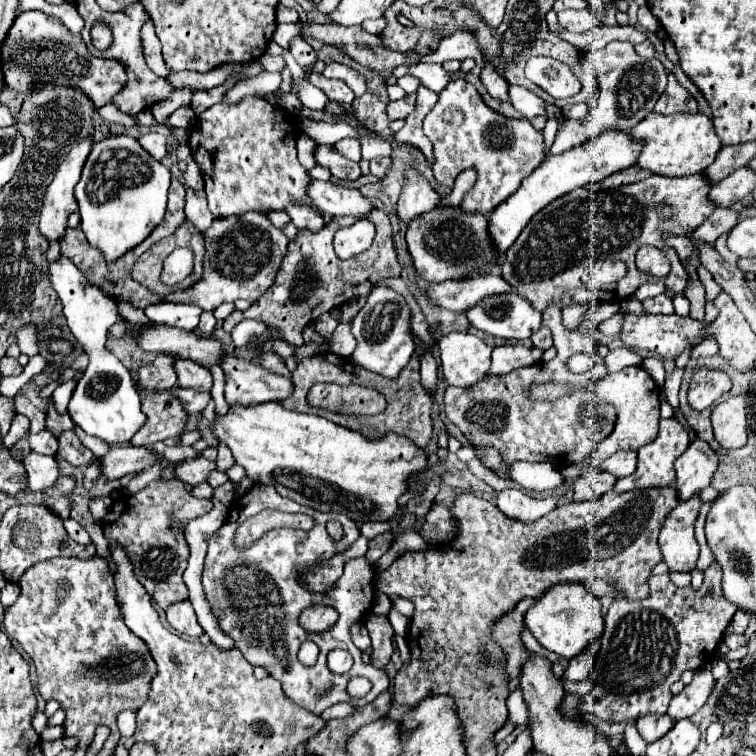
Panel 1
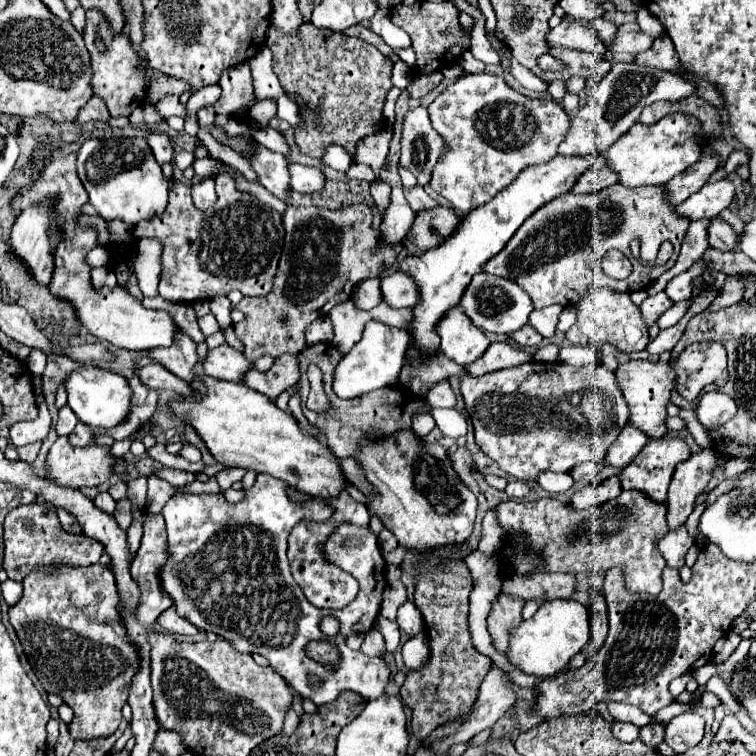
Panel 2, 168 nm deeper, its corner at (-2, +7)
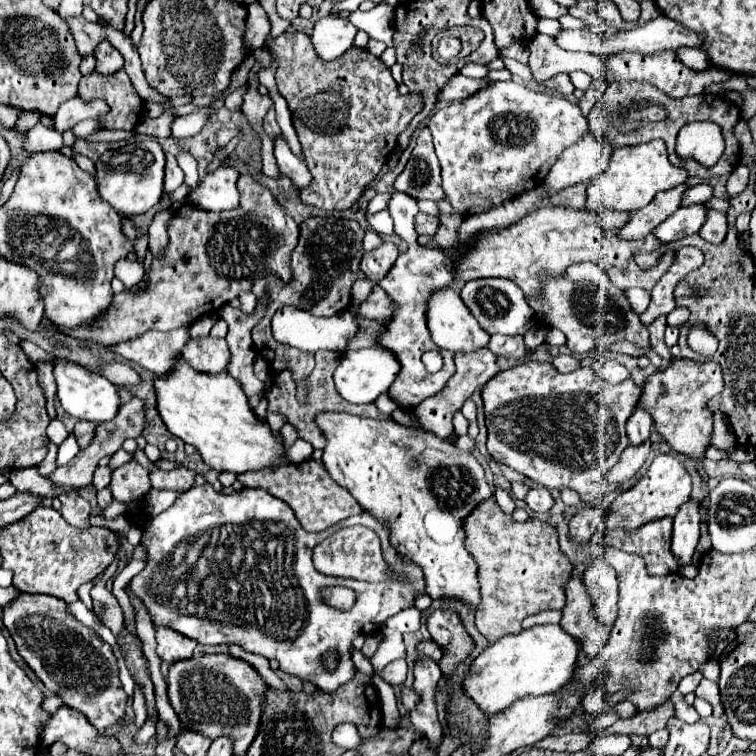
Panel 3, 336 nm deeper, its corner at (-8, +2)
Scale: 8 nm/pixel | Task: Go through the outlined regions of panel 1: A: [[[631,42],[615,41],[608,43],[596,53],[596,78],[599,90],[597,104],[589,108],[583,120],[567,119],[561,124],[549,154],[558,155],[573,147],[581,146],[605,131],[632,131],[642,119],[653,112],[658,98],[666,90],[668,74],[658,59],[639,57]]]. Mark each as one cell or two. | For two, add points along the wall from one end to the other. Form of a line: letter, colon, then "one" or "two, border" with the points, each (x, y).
A: one

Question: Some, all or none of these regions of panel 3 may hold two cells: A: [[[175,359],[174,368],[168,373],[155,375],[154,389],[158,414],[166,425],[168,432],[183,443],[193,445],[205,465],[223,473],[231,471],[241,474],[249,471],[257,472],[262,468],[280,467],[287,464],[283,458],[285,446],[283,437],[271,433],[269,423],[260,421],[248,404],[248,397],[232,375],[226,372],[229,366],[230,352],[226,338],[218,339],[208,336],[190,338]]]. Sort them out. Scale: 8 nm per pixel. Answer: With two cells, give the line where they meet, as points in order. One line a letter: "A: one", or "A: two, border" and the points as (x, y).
A: two, border (181, 355), (197, 370), (211, 373), (225, 372)

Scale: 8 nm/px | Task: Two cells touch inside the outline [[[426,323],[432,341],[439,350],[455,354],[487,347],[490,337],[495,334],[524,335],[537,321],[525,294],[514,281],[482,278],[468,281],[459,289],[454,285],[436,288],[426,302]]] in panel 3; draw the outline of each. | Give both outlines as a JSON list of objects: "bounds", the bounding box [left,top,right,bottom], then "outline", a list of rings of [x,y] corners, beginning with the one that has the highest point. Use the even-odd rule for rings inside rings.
[{"bounds":[460,278,537,336],"outline":[[[482,278],[466,282],[460,288],[460,296],[478,324],[490,336],[524,335],[537,323],[534,311],[526,302],[525,294],[514,281],[503,278]]]},{"bounds":[426,285,491,354],"outline":[[[454,285],[436,288],[430,294],[430,298],[426,302],[426,323],[432,341],[438,345],[439,350],[444,349],[454,354],[472,352],[487,347],[491,337],[472,316],[462,301],[460,289]]]}]

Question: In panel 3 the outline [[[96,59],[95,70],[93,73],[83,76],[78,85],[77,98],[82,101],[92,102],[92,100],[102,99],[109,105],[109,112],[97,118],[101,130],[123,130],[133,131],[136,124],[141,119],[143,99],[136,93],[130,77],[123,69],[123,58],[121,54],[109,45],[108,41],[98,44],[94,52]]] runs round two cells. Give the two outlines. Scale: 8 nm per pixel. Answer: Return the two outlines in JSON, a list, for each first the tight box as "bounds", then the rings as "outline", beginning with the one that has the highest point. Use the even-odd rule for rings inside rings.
[{"bounds":[93,41,123,75],"outline":[[[108,41],[100,42],[93,55],[96,59],[95,70],[101,75],[110,75],[123,68],[121,54]]]},{"bounds":[77,68,143,131],"outline":[[[123,68],[110,75],[101,75],[93,70],[93,73],[83,76],[77,98],[87,102],[106,101],[109,112],[97,118],[101,130],[133,131],[141,119],[143,99],[136,93]]]}]

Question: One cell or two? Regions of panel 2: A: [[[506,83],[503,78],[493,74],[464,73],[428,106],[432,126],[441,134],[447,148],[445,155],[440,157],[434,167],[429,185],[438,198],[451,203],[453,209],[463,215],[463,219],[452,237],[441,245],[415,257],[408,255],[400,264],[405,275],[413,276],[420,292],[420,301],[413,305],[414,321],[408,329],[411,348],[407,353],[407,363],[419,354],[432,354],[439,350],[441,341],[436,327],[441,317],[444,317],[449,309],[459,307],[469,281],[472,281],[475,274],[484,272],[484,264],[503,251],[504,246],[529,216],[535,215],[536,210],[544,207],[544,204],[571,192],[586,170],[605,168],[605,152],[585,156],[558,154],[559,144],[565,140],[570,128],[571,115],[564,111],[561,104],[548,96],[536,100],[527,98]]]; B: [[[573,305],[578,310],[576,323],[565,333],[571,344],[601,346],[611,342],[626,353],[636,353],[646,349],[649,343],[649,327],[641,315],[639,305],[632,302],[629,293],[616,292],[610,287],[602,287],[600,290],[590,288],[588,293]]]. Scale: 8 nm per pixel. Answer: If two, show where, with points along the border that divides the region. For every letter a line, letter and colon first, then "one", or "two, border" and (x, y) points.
A: two, border (558, 154), (541, 163), (527, 166), (505, 188), (498, 191), (485, 203), (463, 215)
B: one

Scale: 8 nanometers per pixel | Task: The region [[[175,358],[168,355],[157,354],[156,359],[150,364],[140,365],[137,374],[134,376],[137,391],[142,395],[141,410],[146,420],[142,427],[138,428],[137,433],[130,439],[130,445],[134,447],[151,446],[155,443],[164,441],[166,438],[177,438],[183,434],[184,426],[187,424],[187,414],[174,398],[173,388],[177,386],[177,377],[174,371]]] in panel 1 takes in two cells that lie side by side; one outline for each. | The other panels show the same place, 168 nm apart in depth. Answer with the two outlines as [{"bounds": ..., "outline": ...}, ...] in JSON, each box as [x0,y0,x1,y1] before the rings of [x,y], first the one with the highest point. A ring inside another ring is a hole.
[{"bounds":[134,354,177,395],"outline":[[[157,354],[152,363],[140,365],[137,374],[134,376],[140,395],[172,391],[177,386],[174,361],[175,358],[169,358],[168,355]]]},{"bounds":[130,390,187,446],"outline":[[[171,390],[142,395],[141,410],[146,420],[130,439],[130,445],[151,446],[183,434],[187,414]]]}]

